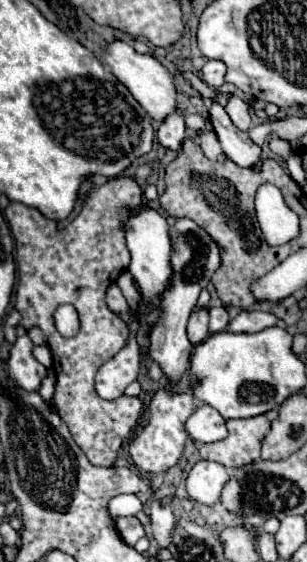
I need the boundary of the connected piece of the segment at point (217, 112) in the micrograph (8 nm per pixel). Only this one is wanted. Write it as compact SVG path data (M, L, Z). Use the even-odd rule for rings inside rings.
M215 101L209 109L209 117L211 117L211 125L217 133L217 139L223 147L223 153L233 163L237 163L239 167L253 167L255 163L261 161L261 147L257 143L253 143L247 133L239 131L231 123L223 105L219 105Z

